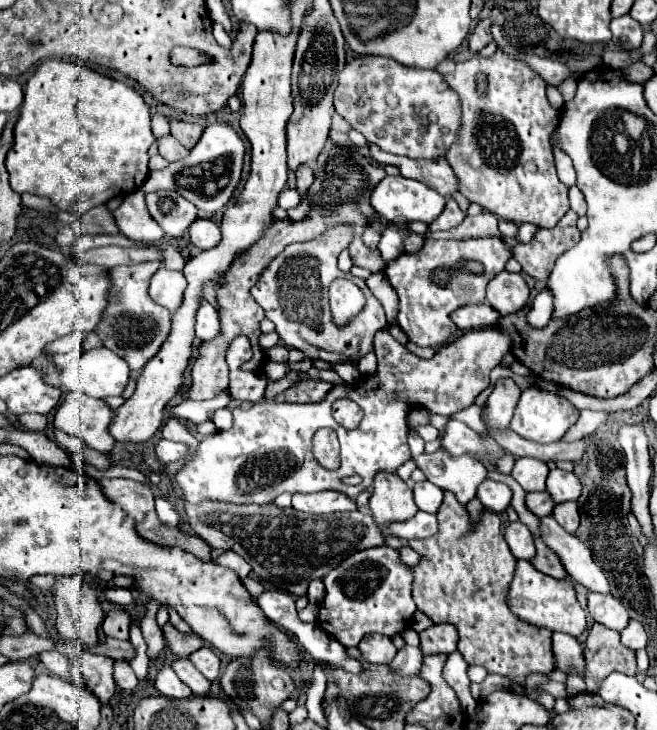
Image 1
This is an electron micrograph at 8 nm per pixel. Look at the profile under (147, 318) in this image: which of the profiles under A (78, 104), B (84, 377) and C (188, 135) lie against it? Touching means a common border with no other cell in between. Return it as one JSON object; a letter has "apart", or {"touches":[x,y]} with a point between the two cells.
{"A":"apart","B":{"touches":[118,355]},"C":"apart"}

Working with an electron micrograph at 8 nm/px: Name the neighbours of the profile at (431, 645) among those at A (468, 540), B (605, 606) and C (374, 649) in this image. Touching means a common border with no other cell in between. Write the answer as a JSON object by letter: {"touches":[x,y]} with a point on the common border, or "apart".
{"A":{"touches":[452,626]},"B":"apart","C":"apart"}

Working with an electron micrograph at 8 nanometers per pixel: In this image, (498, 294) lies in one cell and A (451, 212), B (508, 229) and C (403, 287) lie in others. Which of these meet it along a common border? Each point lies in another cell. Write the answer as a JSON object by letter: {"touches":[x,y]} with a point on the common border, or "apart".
{"A":"apart","B":"apart","C":{"touches":[489,282]}}

